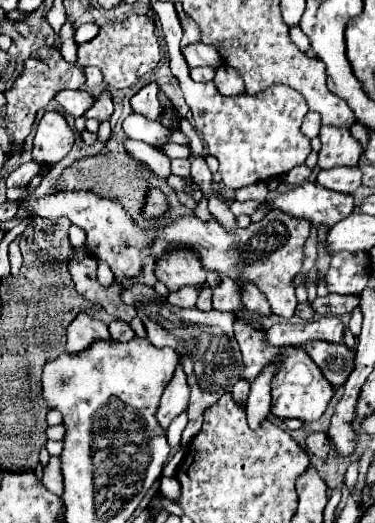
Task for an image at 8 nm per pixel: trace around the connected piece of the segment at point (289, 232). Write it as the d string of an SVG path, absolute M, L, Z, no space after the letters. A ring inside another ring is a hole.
M55 193L41 199L27 199L21 207L31 215L41 215L47 219L57 219L61 215L69 217L73 225L79 225L87 233L87 249L99 259L105 259L113 269L115 277L123 281L125 277L135 277L141 265L153 261L163 251L173 247L193 247L201 255L201 263L207 271L219 277L229 277L235 283L253 283L267 297L271 311L281 317L291 317L297 305L293 277L301 269L303 243L311 235L309 221L285 215L283 211L269 211L263 221L251 223L247 229L225 229L217 219L201 221L197 217L181 217L179 221L167 225L165 229L141 229L135 227L125 209L113 201L101 199L95 193Z

